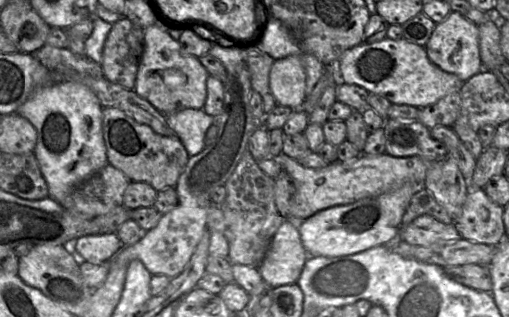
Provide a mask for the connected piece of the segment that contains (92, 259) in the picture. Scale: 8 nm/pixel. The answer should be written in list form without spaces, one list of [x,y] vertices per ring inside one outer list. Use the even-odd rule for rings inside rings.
[[[116,233],[86,235],[78,238],[76,243],[80,261],[92,264],[110,261],[124,247]]]

